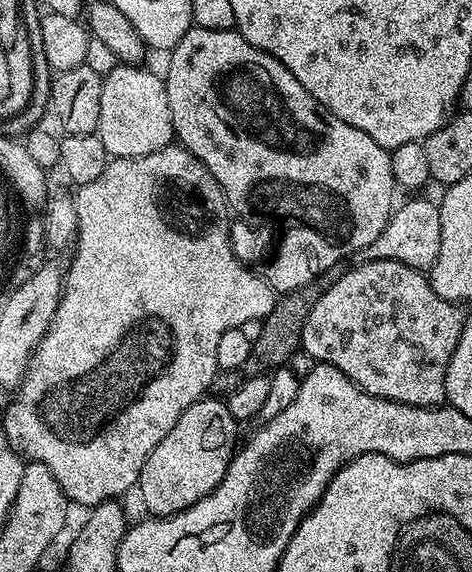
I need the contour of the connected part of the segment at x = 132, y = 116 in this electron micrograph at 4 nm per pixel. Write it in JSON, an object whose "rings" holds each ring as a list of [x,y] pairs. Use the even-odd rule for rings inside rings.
{"rings":[[[120,64],[102,79],[100,120],[96,133],[111,159],[148,156],[171,145],[174,138],[165,81],[144,67],[142,64]]]}

